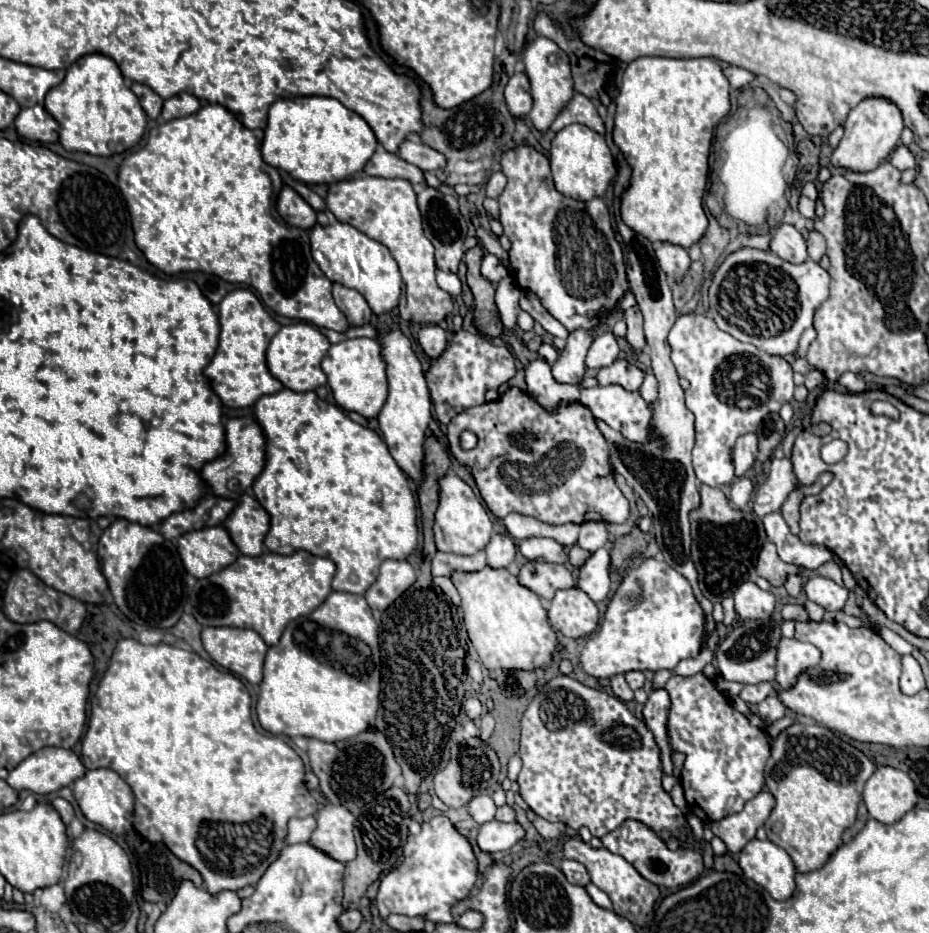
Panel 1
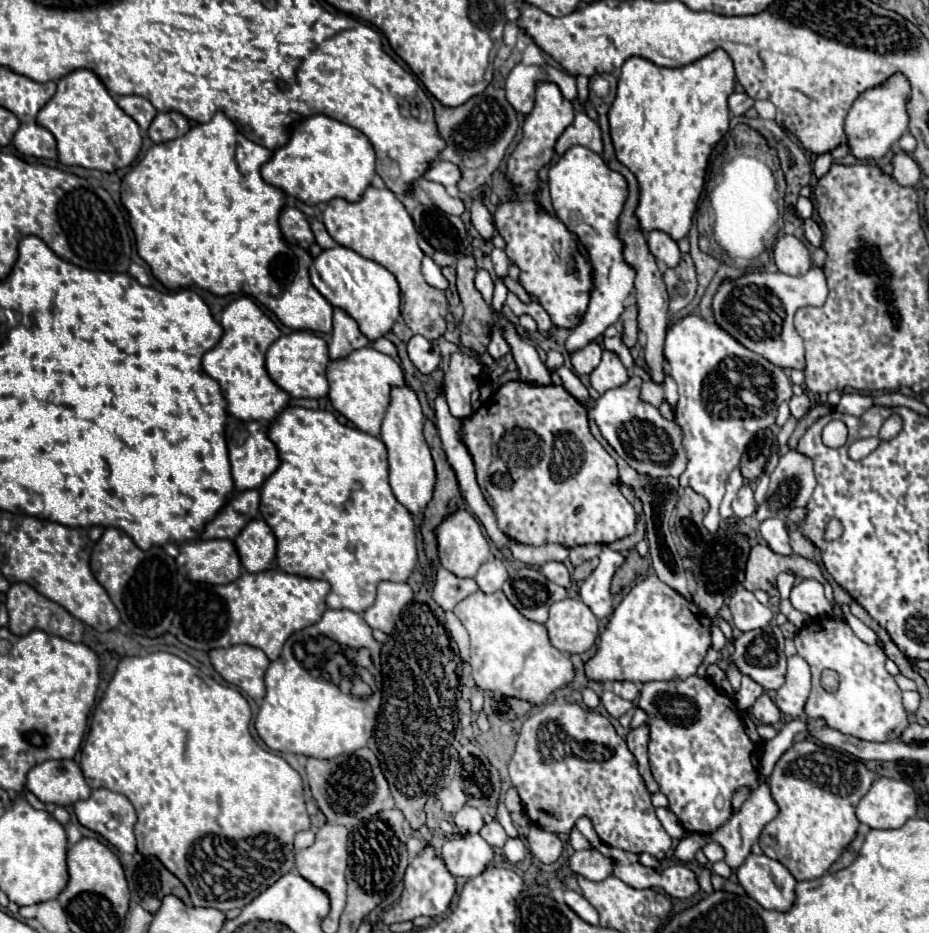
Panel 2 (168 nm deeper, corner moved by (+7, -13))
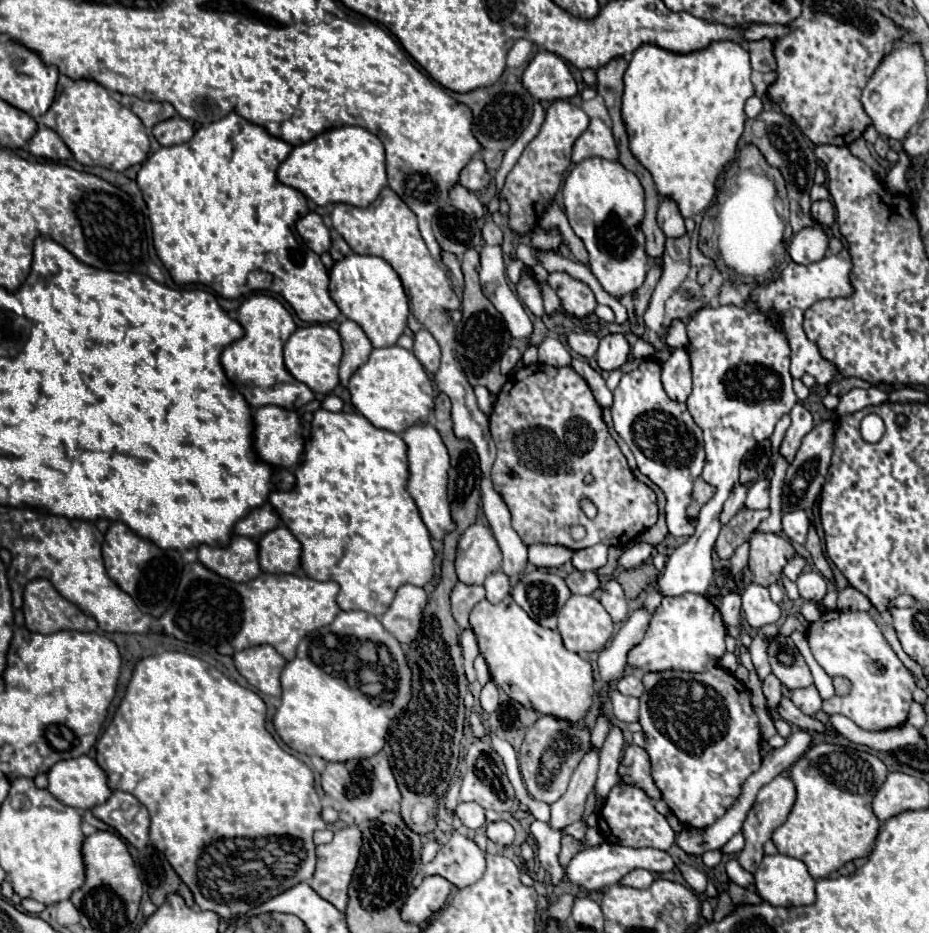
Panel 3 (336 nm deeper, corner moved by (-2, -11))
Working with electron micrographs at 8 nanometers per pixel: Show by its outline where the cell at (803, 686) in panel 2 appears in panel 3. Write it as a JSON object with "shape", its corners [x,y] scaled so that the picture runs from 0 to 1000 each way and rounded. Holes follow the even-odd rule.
{"shape":[[[878,736],[857,738],[857,741],[853,741],[850,749],[863,764],[868,764],[872,768],[876,768],[881,762],[885,762],[885,749],[883,749]]]}

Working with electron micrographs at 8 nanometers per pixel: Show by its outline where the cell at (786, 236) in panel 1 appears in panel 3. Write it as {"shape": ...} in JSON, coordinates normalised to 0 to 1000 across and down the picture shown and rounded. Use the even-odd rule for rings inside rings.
{"shape":[[[868,243],[859,248],[848,265],[850,275],[861,284],[883,280],[891,271],[891,254],[885,243]]]}

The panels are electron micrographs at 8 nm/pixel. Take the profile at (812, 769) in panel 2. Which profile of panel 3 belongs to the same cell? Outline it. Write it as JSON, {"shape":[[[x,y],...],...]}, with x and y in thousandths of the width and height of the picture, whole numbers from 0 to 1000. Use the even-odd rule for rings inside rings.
{"shape":[[[898,796],[874,798],[850,824],[850,833],[857,841],[859,852],[848,878],[831,893],[831,901],[837,908],[837,914],[865,923],[876,942],[887,942],[893,936],[902,934],[909,925],[932,919],[939,912],[947,891],[947,880],[939,869],[939,856],[947,841],[954,837],[954,831],[954,820],[939,807]]]}

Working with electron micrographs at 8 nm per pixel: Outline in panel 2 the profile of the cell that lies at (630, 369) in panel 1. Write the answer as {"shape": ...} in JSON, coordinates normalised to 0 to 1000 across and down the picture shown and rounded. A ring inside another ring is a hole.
{"shape":[[[649,376],[649,385],[645,393],[636,400],[636,415],[645,423],[649,423],[651,419],[660,415],[668,415],[668,411],[675,411],[675,408],[677,408],[677,400],[666,387],[666,383],[658,376]]]}

